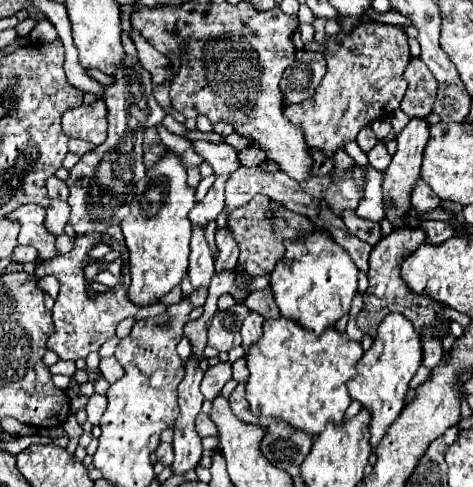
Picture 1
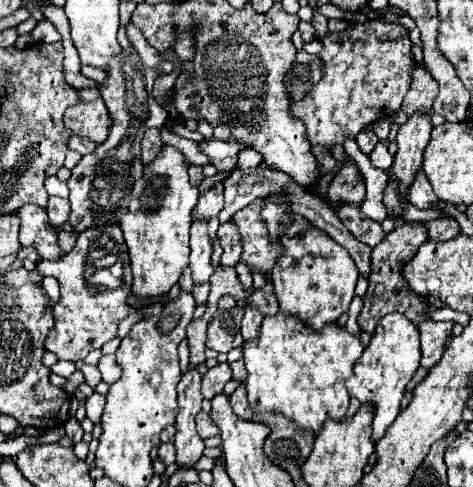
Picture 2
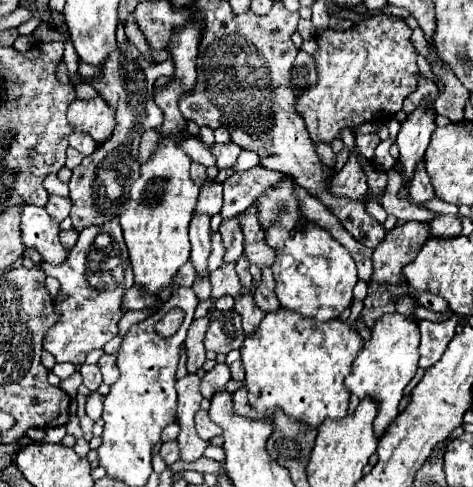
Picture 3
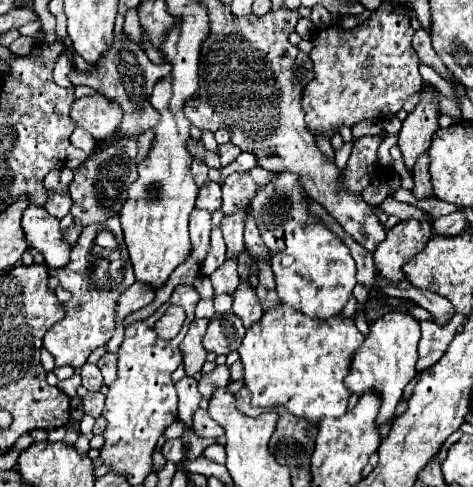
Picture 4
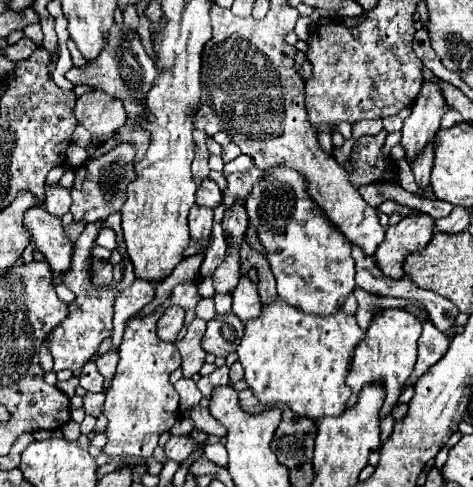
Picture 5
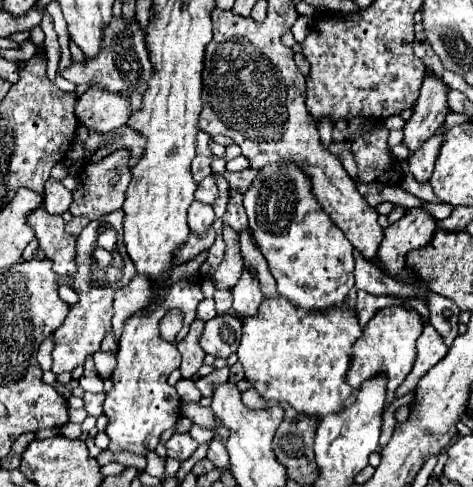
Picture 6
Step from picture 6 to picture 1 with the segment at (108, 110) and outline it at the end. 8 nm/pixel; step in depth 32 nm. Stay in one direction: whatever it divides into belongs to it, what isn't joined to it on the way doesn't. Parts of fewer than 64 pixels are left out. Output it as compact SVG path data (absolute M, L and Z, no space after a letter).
M102 100L72 108L62 116L64 134L68 138L86 140L98 146L106 140L106 126L108 126L106 114L108 114L106 104Z

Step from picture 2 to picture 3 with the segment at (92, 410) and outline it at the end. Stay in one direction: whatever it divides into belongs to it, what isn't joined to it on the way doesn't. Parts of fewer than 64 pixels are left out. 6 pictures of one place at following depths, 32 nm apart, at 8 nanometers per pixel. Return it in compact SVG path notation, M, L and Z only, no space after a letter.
M92 392L86 398L86 414L96 422L102 416L102 408L104 408L104 396L98 392Z

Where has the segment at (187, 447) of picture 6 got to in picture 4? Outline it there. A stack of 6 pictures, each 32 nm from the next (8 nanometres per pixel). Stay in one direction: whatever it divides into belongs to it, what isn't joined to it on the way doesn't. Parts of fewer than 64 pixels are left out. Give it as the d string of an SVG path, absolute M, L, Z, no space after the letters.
M180 438L168 440L168 442L162 446L160 452L164 454L164 458L166 458L168 462L180 462L180 460L184 458L184 450L182 450L182 444L180 444Z

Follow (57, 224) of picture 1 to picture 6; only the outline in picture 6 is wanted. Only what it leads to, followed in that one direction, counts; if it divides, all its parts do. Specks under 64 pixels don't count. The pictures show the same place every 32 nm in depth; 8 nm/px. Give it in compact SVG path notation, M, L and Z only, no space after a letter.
M48 180L46 182L46 192L44 192L44 208L50 214L64 214L68 212L72 204L72 192L62 186L58 180Z

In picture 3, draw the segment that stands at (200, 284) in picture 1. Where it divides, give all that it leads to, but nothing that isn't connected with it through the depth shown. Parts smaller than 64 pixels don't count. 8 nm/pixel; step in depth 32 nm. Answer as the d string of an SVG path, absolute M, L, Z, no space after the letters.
M194 212L192 222L190 222L190 244L192 244L190 262L196 270L196 278L204 280L204 278L210 276L208 256L212 252L212 246L210 246L210 218L208 216L200 216L198 212Z

